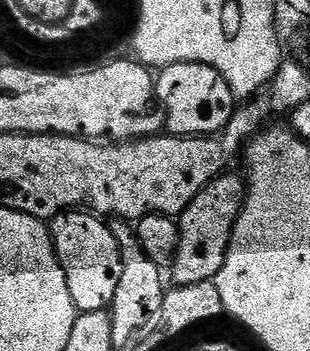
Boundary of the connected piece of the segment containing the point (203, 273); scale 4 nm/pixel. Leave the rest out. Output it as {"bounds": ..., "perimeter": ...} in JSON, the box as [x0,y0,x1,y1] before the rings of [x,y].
{"bounds":[169,174,247,286],"perimeter":[[[224,174],[216,176],[189,202],[189,206],[177,217],[179,226],[179,249],[169,269],[169,276],[178,286],[197,286],[197,282],[214,280],[225,266],[227,251],[231,245],[233,226],[247,200],[247,185],[244,177]]]}

